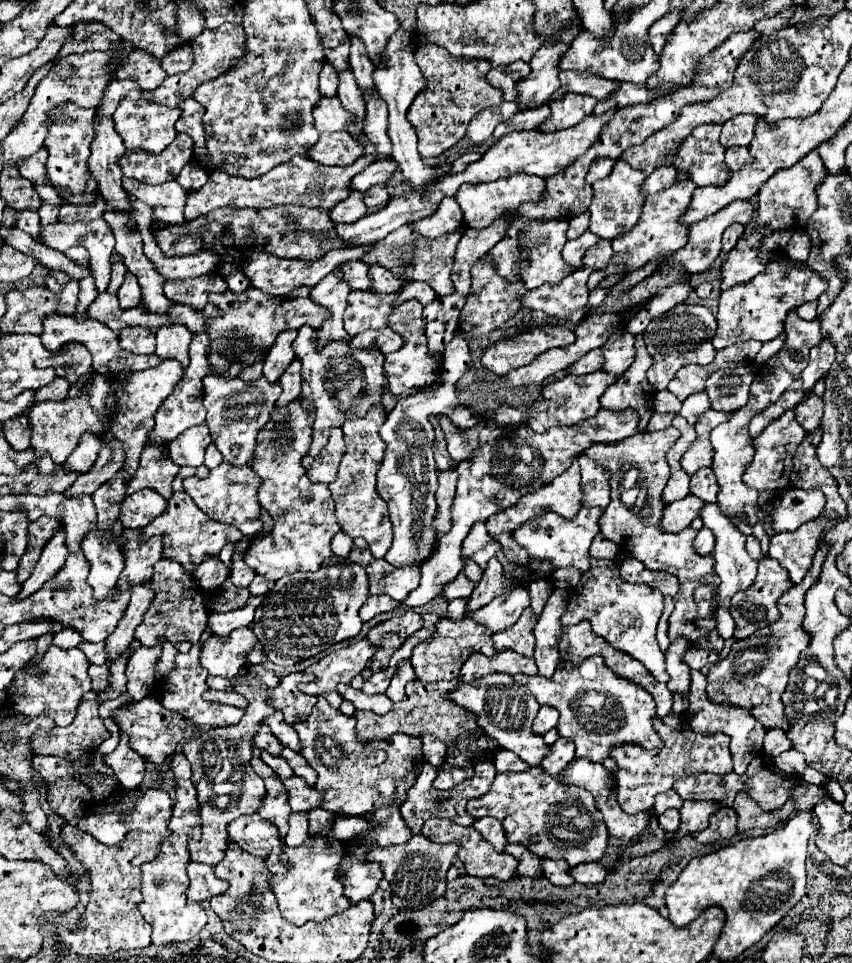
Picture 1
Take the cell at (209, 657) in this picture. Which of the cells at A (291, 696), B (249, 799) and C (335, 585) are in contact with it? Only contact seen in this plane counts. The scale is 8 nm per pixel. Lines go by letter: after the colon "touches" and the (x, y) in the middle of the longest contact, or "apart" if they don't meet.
A: apart
B: touches (228, 677)
C: touches (255, 635)

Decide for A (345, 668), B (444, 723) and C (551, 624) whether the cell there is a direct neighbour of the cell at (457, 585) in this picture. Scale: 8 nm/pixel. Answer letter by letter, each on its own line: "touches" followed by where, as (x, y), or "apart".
A: apart
B: apart
C: apart

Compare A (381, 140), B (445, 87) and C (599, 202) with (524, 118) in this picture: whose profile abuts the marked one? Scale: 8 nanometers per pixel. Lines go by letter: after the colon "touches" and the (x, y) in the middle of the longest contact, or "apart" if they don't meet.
A: apart
B: apart
C: apart

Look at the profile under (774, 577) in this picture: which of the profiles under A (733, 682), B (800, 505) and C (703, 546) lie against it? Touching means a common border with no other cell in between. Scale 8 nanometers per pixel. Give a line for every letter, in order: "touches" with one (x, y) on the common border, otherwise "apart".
A: touches (778, 612)
B: apart
C: apart

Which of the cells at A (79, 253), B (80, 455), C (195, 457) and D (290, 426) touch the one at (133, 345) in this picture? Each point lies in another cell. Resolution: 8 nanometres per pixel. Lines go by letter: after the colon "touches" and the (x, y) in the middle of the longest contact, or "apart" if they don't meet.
A: apart
B: apart
C: apart
D: apart

